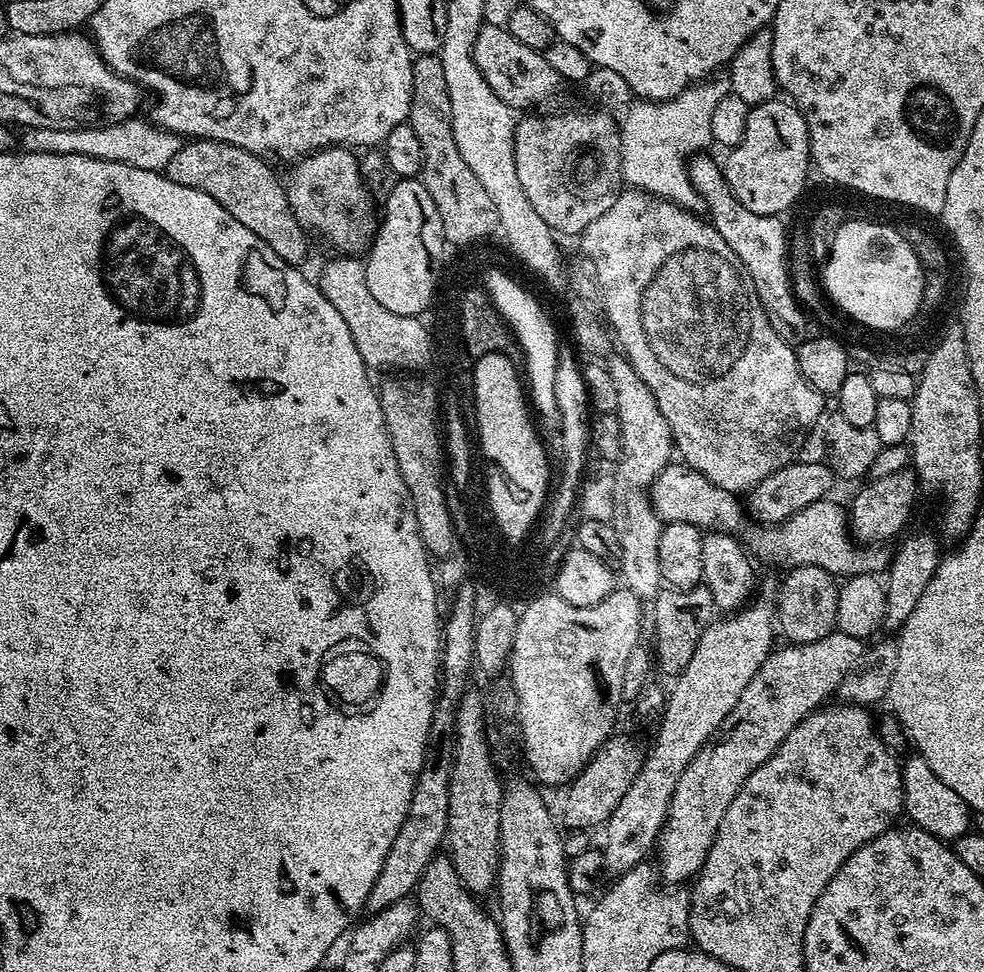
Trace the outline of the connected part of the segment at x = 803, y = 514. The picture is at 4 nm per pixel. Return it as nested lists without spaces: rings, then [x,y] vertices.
[[[825,498],[798,510],[790,519],[775,526],[765,526],[759,522],[749,523],[749,528],[742,535],[747,551],[757,561],[765,560],[768,564],[795,566],[809,564],[822,566],[822,570],[832,573],[837,578],[880,574],[889,567],[890,556],[876,546],[861,546],[850,535],[850,516],[832,501]]]

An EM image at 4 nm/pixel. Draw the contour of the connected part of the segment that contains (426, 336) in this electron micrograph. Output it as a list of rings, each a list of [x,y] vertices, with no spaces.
[[[332,254],[329,260],[321,262],[320,269],[314,275],[314,283],[326,302],[342,314],[342,322],[346,322],[350,338],[354,338],[354,346],[358,346],[358,354],[362,354],[369,369],[414,370],[420,359],[431,353],[428,349],[428,343],[432,341],[430,328],[427,323],[423,324],[423,319],[393,314],[382,306],[382,302],[375,300],[374,294],[370,294],[363,259],[352,254]]]

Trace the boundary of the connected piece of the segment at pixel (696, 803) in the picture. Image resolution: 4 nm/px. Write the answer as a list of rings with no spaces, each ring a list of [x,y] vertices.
[[[839,630],[813,644],[785,643],[783,647],[777,647],[762,662],[746,690],[742,690],[742,698],[738,698],[734,710],[726,714],[720,729],[702,751],[694,754],[686,770],[682,770],[682,778],[678,778],[668,821],[658,841],[658,872],[665,885],[683,885],[683,880],[691,881],[699,873],[718,834],[718,826],[722,826],[722,818],[746,778],[779,750],[794,726],[821,707],[827,696],[839,693],[842,678],[858,666],[866,651],[864,640]]]

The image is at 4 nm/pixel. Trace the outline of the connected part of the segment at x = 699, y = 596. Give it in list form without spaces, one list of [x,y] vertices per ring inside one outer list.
[[[703,582],[693,588],[661,587],[650,608],[650,624],[656,627],[656,648],[654,660],[669,678],[679,676],[690,658],[694,658],[694,650],[698,650],[698,642],[702,634],[717,619],[718,609],[714,597]]]

